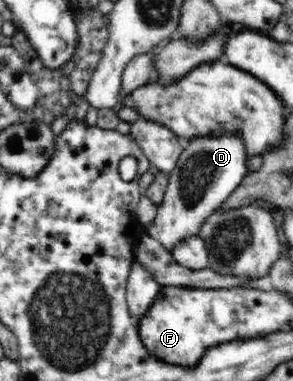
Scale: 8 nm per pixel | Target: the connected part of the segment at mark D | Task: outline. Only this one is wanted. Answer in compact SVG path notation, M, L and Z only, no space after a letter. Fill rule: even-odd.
M236 131L216 137L194 137L185 141L176 166L169 174L169 181L162 202L157 206L156 216L148 226L142 226L142 233L162 243L171 252L173 246L190 235L198 235L200 227L210 221L210 217L220 212L221 204L228 196L232 195L235 188L247 175L248 157L246 157L246 145Z

